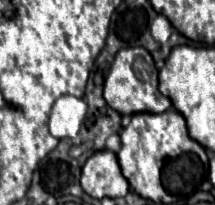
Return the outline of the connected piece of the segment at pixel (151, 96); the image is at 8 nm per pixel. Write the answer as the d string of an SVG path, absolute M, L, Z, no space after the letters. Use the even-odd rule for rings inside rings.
M122 48L104 80L104 100L108 102L110 108L114 108L118 114L138 114L138 112L166 112L172 108L172 102L160 94L156 82L142 82L134 74L134 60L136 58L152 58L148 50L144 48Z

